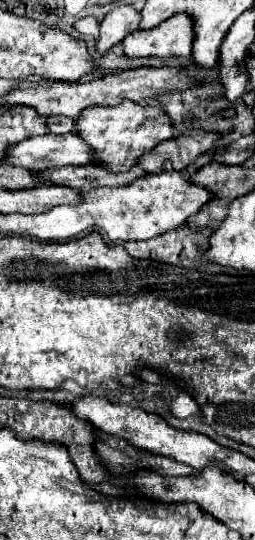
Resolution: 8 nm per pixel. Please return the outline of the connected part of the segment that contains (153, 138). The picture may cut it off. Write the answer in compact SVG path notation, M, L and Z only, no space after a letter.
M124 100L116 108L86 108L78 118L78 134L92 144L102 166L112 172L126 172L138 164L144 152L150 152L156 144L174 136L174 124L164 110L152 110L132 100Z

